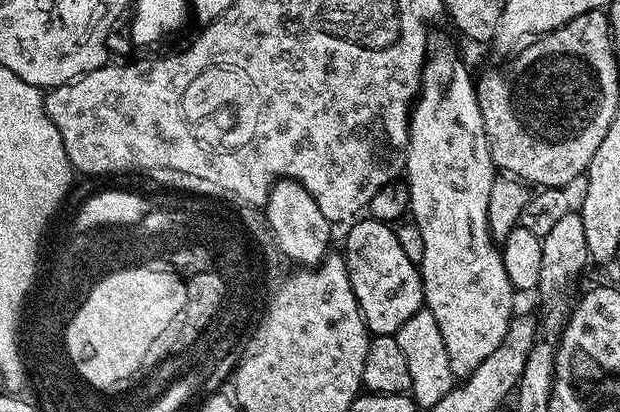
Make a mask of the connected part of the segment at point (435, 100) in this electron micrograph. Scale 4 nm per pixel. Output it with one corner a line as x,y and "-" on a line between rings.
440,49
431,54
424,63
424,80
420,82
420,91
415,105
412,107
412,115
408,123
408,154
404,157
403,176
408,177
406,188
408,190
408,204
410,206
410,217
416,223
418,231
422,233
423,258
418,268
420,277
424,280
424,303
426,308
434,315
438,328
442,331
442,339
446,343
446,355
450,355
450,367
452,368
453,378
463,379
469,377
482,363
482,359
487,359
493,351
506,339
506,331
510,327
514,316
512,304
515,303
517,294
510,283
510,275
506,275
506,267
501,250
497,242
492,240
488,230
488,220
486,219
486,203
490,203
490,187
494,176
494,166
490,147
486,139
486,127
482,123
482,111
476,102
476,86
473,74
468,74
468,69
451,53
448,49

